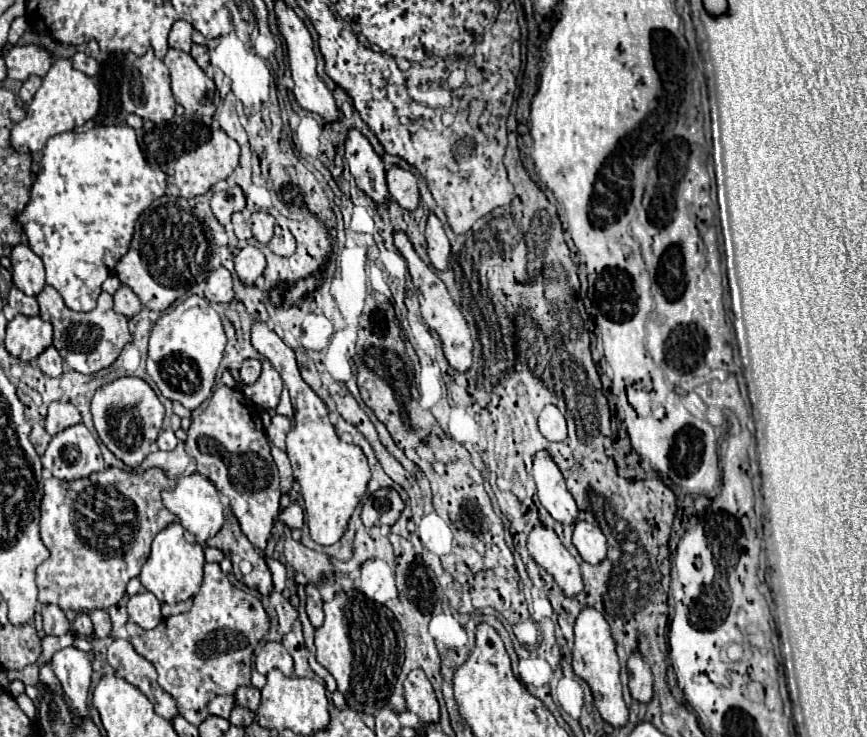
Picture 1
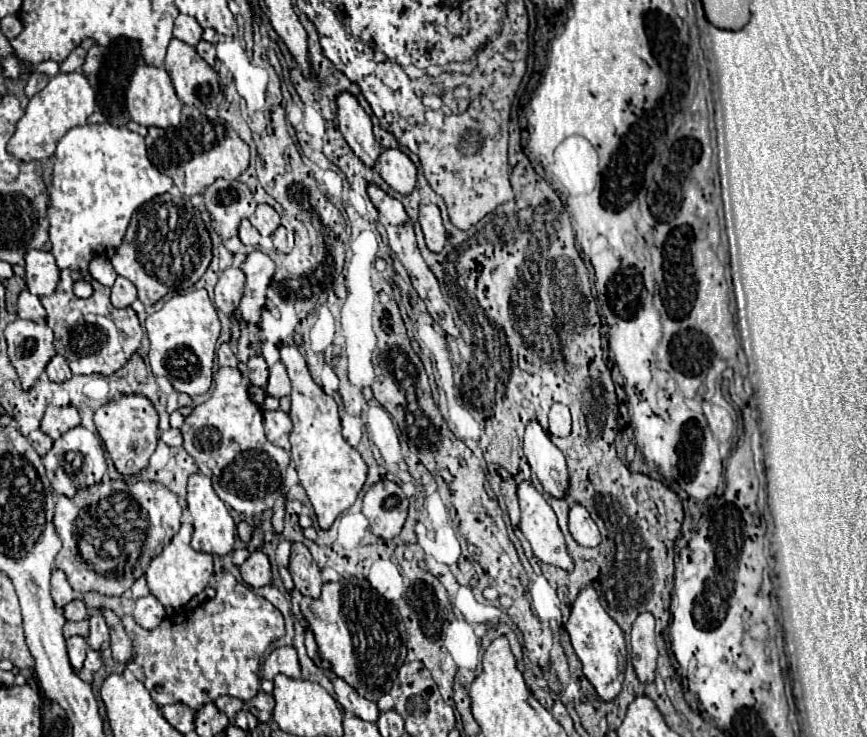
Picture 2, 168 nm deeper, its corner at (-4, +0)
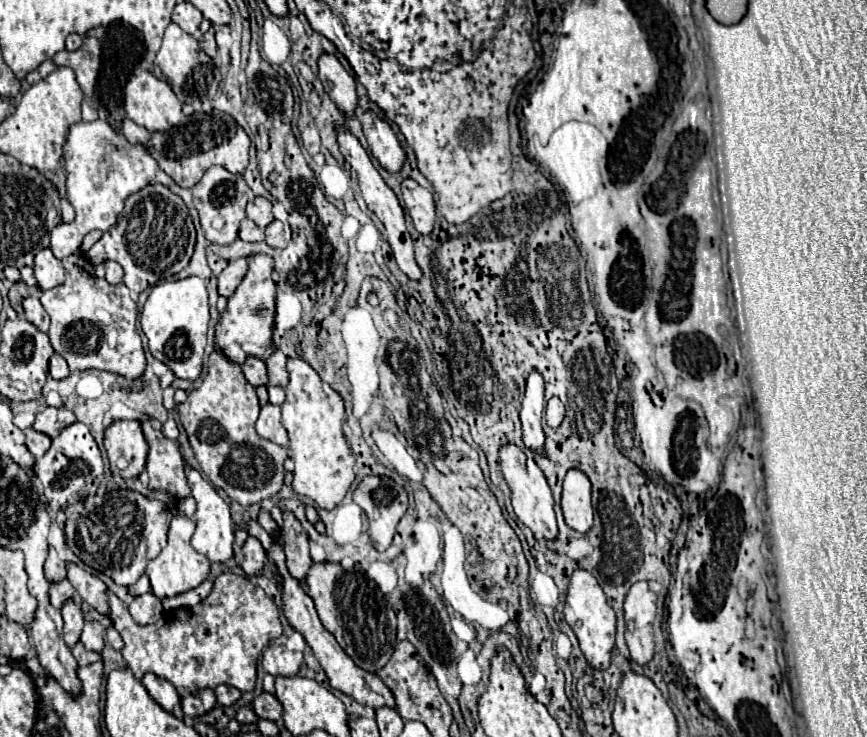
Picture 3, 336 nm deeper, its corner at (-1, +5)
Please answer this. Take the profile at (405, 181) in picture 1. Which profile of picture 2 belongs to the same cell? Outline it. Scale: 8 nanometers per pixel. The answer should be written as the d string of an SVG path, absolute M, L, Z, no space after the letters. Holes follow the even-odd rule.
M383 148L379 156L381 178L399 194L409 196L417 184L417 168L401 150Z

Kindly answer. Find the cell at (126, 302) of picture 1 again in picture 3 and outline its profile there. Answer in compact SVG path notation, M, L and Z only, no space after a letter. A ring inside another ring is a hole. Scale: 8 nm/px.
M104 261L104 267L106 267L106 281L108 283L120 283L122 281L124 271L116 261Z

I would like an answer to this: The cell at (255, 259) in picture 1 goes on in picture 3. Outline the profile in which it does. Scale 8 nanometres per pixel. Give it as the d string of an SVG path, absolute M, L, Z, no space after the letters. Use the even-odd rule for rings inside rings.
M252 255L248 257L248 273L242 279L242 283L236 287L234 295L228 297L228 305L224 313L220 315L220 321L216 325L216 349L222 351L230 361L244 365L246 357L254 355L258 359L268 359L274 353L274 343L272 343L272 329L274 329L274 315L276 315L276 283L272 281L272 267L274 261L268 255Z

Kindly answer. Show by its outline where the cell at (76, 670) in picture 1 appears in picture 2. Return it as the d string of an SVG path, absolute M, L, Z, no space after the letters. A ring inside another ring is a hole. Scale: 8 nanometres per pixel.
M71 636L67 638L67 652L69 652L69 662L73 666L75 672L83 670L83 662L85 662L85 654L87 654L89 646L85 642L85 638L81 636Z

